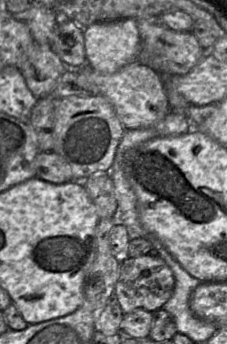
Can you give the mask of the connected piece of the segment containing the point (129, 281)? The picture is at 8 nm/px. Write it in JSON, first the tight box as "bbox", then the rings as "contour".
{"bbox":[114,255,174,314],"contour":[[[158,255],[120,258],[119,277],[114,288],[114,298],[124,314],[137,309],[155,312],[169,300],[174,289],[174,276],[169,266]]]}

